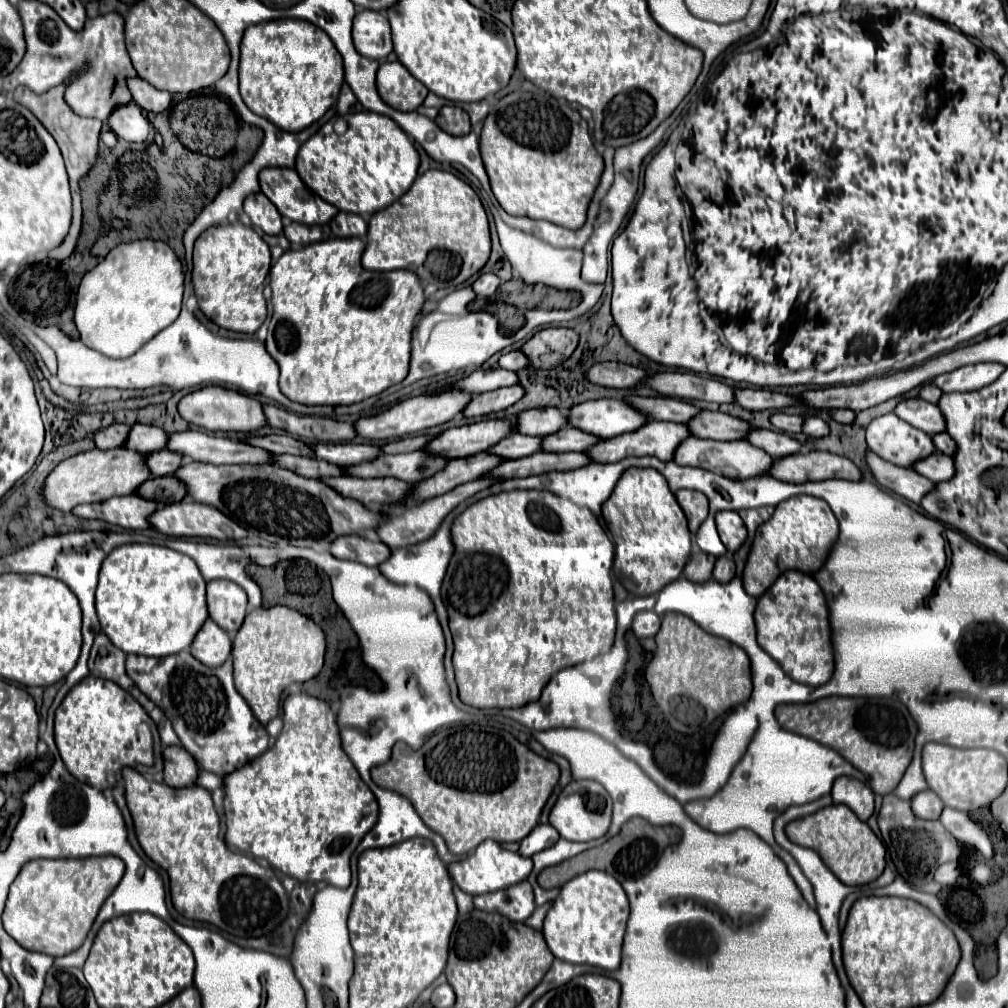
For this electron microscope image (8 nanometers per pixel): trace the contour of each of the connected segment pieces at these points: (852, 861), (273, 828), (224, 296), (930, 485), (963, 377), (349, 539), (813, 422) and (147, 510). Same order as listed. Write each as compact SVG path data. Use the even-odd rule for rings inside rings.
M831 804L819 814L811 814L801 818L799 822L791 822L787 826L787 836L791 842L801 844L805 848L815 850L829 870L847 886L861 886L877 880L885 870L885 846L875 836L875 832L867 826L867 822L859 820L849 806Z
M291 694L287 696L287 700L283 702L283 730L275 742L275 746L271 746L261 758L245 764L243 768L231 772L229 776L223 778L223 788L225 788L225 818L227 818L227 834L225 834L225 842L233 848L237 848L239 852L253 856L253 858L263 858L267 860L275 870L297 878L299 882L327 882L333 884L337 888L347 888L351 884L351 854L355 852L357 844L363 840L363 836L377 824L377 800L373 796L373 792L369 790L369 786L361 780L357 768L353 766L353 762L347 758L345 750L341 748L341 736L339 736L339 726L337 726L337 714L331 710L331 706L315 696L309 694Z
M241 222L213 226L195 240L193 286L201 312L217 326L233 332L255 334L267 318L263 282L271 268L271 252L265 240Z
M867 452L867 464L877 478L877 482L895 494L919 504L921 498L935 490L935 482L921 476L919 472L903 466L895 466L883 458L875 458L875 454Z
M981 362L981 364L969 364L963 368L957 368L953 372L941 374L933 380L935 386L939 386L943 392L971 392L981 386L987 386L989 382L997 380L1003 374L1005 366L995 362Z
M341 536L331 544L331 554L343 560L363 562L365 566L379 566L391 556L391 550L383 542L371 542L363 536Z
M817 416L813 418L807 418L805 420L805 426L803 426L803 432L811 438L821 438L821 436L827 436L829 434L829 424Z
M131 494L131 496L113 496L97 504L81 504L73 510L73 514L81 518L99 518L129 530L145 530L153 528L149 524L149 516L157 508L159 508L157 502L145 500L139 494Z

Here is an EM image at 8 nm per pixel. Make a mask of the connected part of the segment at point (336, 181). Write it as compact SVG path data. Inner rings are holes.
M357 112L347 120L347 132L337 134L333 120L311 136L297 154L301 180L323 200L341 212L359 216L375 214L399 200L417 178L419 152L411 138L387 116L377 112Z

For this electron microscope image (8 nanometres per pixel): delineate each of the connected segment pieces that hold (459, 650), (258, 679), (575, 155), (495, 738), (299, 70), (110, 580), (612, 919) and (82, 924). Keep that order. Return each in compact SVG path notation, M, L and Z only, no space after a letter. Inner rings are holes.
M511 490L495 496L487 496L475 504L471 504L461 516L455 518L455 526L451 528L455 538L455 554L451 558L447 578L443 582L443 602L449 612L449 628L455 642L455 680L459 686L459 696L465 704L475 708L519 708L529 702L535 702L541 696L543 686L555 676L559 670L575 666L585 660L593 660L607 652L615 642L617 630L617 614L615 614L615 596L611 582L611 566L615 556L615 544L601 528L597 516L573 504L567 498L559 498L547 490Z
M287 606L257 608L247 614L241 630L233 642L235 686L251 706L255 718L267 724L279 714L283 690L293 682L307 682L315 678L325 662L325 634L297 610Z
M515 90L491 106L481 132L481 156L491 180L491 188L501 208L513 216L529 216L535 220L555 222L567 228L581 228L587 220L587 208L603 174L603 158L595 150L587 122L579 112L571 110L565 100L559 100L543 90Z
M471 724L443 728L419 750L397 742L393 758L371 770L371 776L379 786L409 798L421 820L445 838L453 854L469 854L487 838L521 842L537 826L561 772L555 762L541 758L513 734Z
M275 20L249 26L241 42L241 64L239 64L239 88L241 98L251 112L267 118L277 128L287 132L299 132L309 124L317 122L337 100L343 84L343 62L335 44L321 28L307 20Z
M125 544L103 562L97 586L101 630L127 654L171 656L187 650L209 618L205 580L197 564L181 552L153 544Z
M589 870L561 888L561 894L545 916L543 936L553 956L565 962L617 970L621 964L621 948L627 920L629 900L623 886L607 872Z
M117 856L31 860L11 884L3 912L5 930L33 952L65 956L87 938L103 902L125 874L125 862Z

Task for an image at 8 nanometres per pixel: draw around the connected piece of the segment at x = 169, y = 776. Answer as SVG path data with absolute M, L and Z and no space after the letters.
M167 746L165 758L165 784L171 788L185 788L195 784L199 776L199 766L191 754L181 746Z

